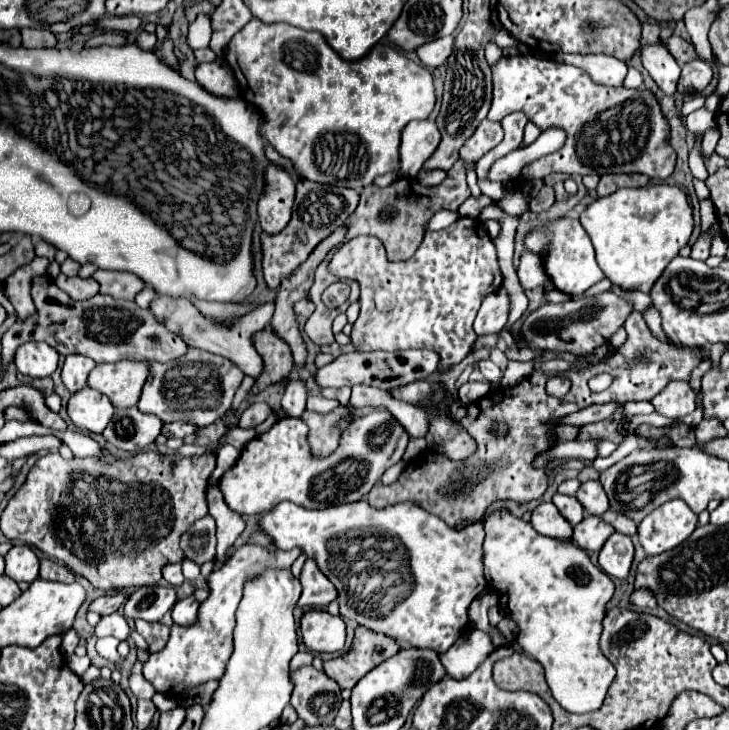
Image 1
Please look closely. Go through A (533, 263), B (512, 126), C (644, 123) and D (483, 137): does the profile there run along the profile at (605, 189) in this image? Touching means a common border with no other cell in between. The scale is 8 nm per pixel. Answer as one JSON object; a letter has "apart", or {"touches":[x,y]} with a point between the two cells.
{"A":"apart","B":"apart","C":{"touches":[627,173]},"D":"apart"}

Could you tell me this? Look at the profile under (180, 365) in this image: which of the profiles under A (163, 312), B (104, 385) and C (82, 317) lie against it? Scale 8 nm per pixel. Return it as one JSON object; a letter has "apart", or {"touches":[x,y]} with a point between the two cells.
{"A":{"touches":[220,356]},"B":{"touches":[143,384]},"C":{"touches":[169,360]}}

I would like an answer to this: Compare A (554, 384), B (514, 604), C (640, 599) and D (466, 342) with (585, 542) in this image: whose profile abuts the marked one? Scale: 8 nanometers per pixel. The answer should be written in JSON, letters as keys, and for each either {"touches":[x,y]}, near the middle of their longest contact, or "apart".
{"A":"apart","B":{"touches":[579,547]},"C":"apart","D":"apart"}

